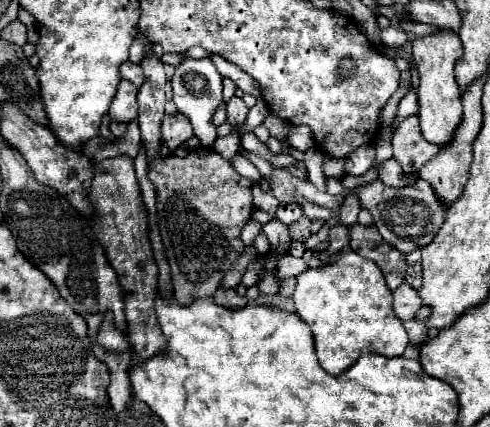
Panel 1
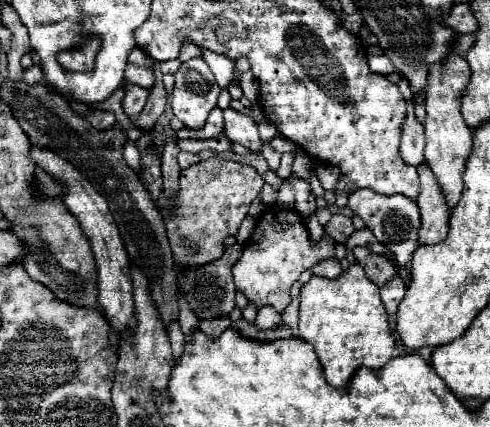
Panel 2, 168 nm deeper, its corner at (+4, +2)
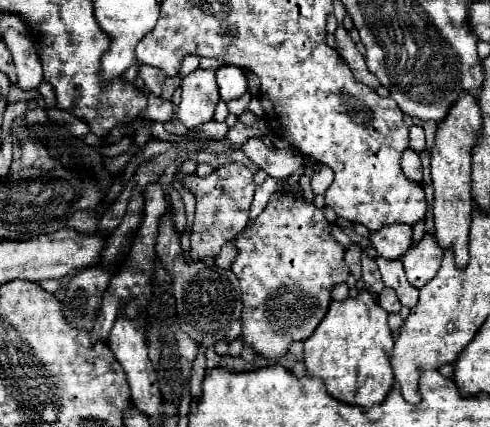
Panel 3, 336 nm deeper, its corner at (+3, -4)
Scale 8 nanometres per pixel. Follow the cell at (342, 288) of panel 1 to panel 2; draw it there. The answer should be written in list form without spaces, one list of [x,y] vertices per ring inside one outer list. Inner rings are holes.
[[[358,263],[350,265],[348,271],[344,271],[338,279],[324,279],[324,277],[312,277],[300,291],[300,337],[310,343],[322,363],[324,377],[334,387],[346,387],[352,379],[352,375],[360,367],[368,369],[380,369],[392,359],[392,353],[396,349],[396,339],[392,337],[392,329],[388,325],[388,313],[380,301],[380,289],[368,281],[362,267]]]

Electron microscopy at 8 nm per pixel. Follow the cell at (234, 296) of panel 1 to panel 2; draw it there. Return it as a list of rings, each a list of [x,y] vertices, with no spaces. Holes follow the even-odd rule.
[[[220,317],[220,319],[212,319],[212,321],[202,319],[202,321],[200,321],[200,329],[202,329],[202,333],[206,333],[208,337],[220,337],[230,325],[232,325],[230,317]]]

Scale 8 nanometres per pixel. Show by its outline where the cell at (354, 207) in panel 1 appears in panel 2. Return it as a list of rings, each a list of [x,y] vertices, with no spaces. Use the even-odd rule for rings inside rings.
[[[332,215],[330,223],[324,227],[326,233],[336,241],[336,243],[346,243],[348,237],[354,233],[354,225],[352,225],[352,219],[346,217],[346,215]]]

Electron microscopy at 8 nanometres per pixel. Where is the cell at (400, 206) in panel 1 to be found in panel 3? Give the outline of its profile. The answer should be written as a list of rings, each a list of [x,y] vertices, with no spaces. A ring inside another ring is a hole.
[[[393,223],[385,225],[379,231],[369,233],[369,241],[375,247],[377,255],[385,259],[399,259],[411,245],[411,225]]]

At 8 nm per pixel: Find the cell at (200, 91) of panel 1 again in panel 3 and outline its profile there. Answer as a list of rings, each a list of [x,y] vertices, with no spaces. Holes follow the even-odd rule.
[[[195,69],[181,81],[183,97],[177,105],[177,119],[187,127],[195,129],[201,123],[213,119],[219,91],[215,83],[215,71]]]

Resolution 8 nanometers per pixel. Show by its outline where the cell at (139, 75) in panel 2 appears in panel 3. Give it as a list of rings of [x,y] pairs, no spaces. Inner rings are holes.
[[[141,65],[141,67],[139,67],[139,77],[143,79],[147,91],[151,91],[153,95],[161,95],[161,85],[163,85],[163,81],[165,81],[165,75],[163,75],[159,69]]]

